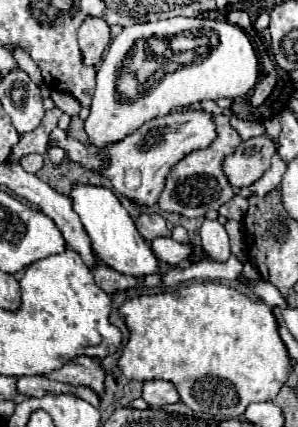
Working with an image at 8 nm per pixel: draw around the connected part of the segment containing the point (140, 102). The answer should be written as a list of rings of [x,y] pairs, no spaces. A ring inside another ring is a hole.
[[[173,17],[165,21],[155,21],[155,23],[137,23],[131,27],[125,27],[109,45],[105,57],[97,65],[97,87],[91,103],[91,113],[85,119],[85,133],[89,137],[89,143],[103,149],[109,147],[111,143],[119,143],[119,139],[125,139],[131,135],[131,131],[137,131],[147,119],[163,117],[179,107],[199,103],[203,99],[219,99],[219,97],[229,97],[235,99],[239,95],[247,95],[251,87],[257,83],[257,57],[253,51],[251,41],[243,33],[241,27],[231,25],[227,21],[211,21],[211,19],[199,19],[199,17]],[[183,31],[201,31],[193,33],[203,39],[203,55],[193,55],[185,59],[181,69],[173,73],[168,73],[159,83],[153,85],[143,96],[125,101],[119,97],[116,89],[116,81],[123,68],[126,55],[132,49],[135,42],[140,39],[147,39],[147,35],[159,35],[163,39],[169,39],[171,35],[177,37]],[[207,57],[207,59],[201,59]],[[197,61],[199,63],[193,63]]]

